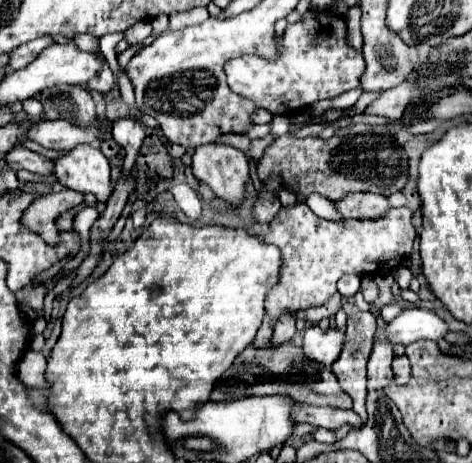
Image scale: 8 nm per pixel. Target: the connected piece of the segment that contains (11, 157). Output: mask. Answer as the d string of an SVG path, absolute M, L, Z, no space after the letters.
M21 145L13 147L7 155L7 167L13 169L13 171L19 171L19 169L27 169L31 173L37 173L37 175L51 175L53 173L53 161L39 155L39 153L33 153Z

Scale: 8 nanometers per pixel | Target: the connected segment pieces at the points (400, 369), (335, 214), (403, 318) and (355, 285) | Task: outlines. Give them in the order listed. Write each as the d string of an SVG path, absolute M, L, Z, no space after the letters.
M395 355L395 359L393 359L393 375L395 375L397 385L405 385L409 381L411 367L409 367L409 359L405 355Z
M309 195L309 197L305 199L305 203L309 205L309 209L311 209L315 215L319 215L319 217L323 217L323 219L329 219L329 221L333 221L333 223L337 223L337 225L345 223L343 215L341 215L341 213L335 209L335 205L329 203L323 195Z
M417 307L405 309L399 317L387 323L385 329L385 335L391 343L403 343L403 345L409 345L419 339L439 341L447 333L449 333L447 321L443 321L431 309L417 309Z
M343 275L337 283L337 289L343 297L353 297L357 291L359 291L359 285L361 285L361 279L355 277L355 275Z

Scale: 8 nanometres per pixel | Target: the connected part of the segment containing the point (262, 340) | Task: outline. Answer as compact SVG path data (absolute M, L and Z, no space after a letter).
M265 315L261 324L261 327L258 329L256 337L253 341L253 344L256 348L265 348L270 339L272 338L273 329L270 325L269 315Z

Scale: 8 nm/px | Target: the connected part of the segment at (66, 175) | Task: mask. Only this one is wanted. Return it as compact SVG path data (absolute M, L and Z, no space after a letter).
M87 143L55 157L55 177L59 183L79 193L93 193L97 201L107 201L111 195L109 173L111 167L101 149Z

